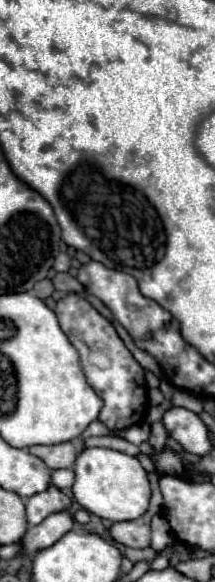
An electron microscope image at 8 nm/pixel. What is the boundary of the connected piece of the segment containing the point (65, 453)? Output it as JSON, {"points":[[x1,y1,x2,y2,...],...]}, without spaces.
{"points":[[58,443,58,445,34,445,30,447,30,453,40,457,48,469,62,469,62,467,72,467,76,459,76,449,72,443]]}

